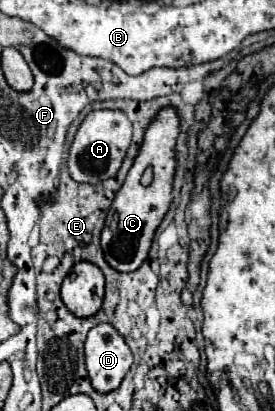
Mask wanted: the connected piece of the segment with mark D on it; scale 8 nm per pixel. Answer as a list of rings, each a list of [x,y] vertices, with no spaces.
[[[97,324],[85,340],[85,366],[93,388],[99,394],[121,386],[133,364],[133,356],[121,334],[111,324]]]

